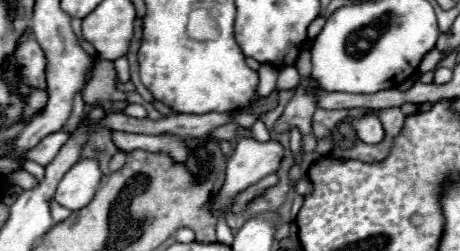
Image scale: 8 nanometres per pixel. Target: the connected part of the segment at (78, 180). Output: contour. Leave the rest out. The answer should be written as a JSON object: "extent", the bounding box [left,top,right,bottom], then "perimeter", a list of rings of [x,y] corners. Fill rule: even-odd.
{"extent":[54,158,102,210],"perimeter":[[[96,158],[78,160],[60,180],[54,200],[68,210],[80,210],[90,204],[102,186],[102,170]]]}

